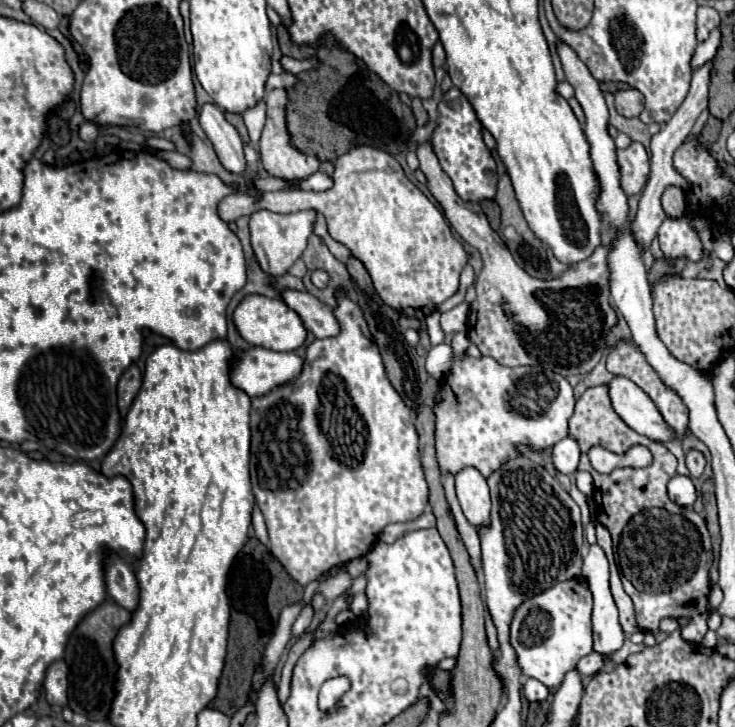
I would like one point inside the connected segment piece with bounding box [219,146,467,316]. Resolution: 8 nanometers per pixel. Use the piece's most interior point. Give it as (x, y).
(386, 222)

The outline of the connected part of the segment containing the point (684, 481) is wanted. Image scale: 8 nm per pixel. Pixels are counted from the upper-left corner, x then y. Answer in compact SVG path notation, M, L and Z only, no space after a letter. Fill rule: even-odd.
M673 476L667 484L667 492L669 492L669 498L679 506L693 506L697 498L693 480L689 476Z

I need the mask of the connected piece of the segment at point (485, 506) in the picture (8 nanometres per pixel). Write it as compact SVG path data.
M465 468L455 476L455 488L465 518L477 530L487 528L491 524L489 518L491 498L489 498L487 480L479 472L475 472L475 468Z

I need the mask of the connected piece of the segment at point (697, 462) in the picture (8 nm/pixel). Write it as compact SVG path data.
M691 450L691 452L687 454L687 468L689 468L689 476L691 476L693 480L699 478L699 476L703 474L703 468L705 468L705 458L703 458L703 454L697 452L697 450Z

